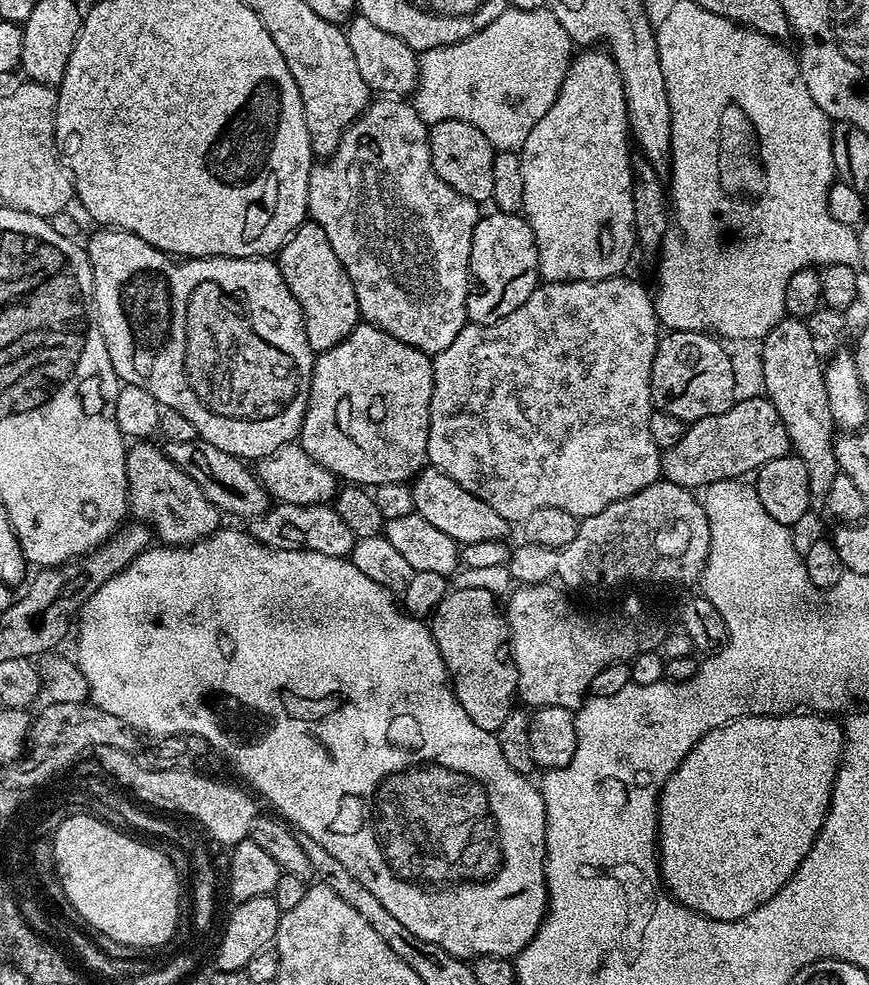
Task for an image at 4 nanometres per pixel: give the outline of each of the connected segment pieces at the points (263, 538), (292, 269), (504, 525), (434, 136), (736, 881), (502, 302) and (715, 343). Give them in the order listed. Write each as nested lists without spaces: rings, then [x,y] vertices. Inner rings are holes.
[[[273,503],[267,512],[251,521],[252,537],[267,548],[282,550],[314,550],[318,554],[351,557],[358,537],[350,531],[346,522],[337,514],[331,503],[326,504],[281,504]]]
[[[311,218],[305,219],[304,223],[296,227],[296,231],[280,247],[278,263],[286,286],[290,286],[304,315],[306,338],[310,342],[313,353],[319,354],[338,346],[338,342],[345,340],[355,330],[356,325],[361,323],[360,311],[358,310],[358,298],[354,294],[354,286],[342,262],[338,262],[338,254],[334,254],[322,226],[318,226]]]
[[[428,466],[421,469],[413,479],[412,493],[416,512],[438,530],[445,531],[447,536],[454,538],[458,544],[504,540],[507,537],[510,528],[508,520],[487,506],[486,502],[462,489],[458,482],[437,468]]]
[[[447,120],[429,127],[428,141],[432,165],[438,178],[442,178],[446,186],[471,200],[491,201],[494,190],[494,158],[497,151],[486,138],[486,134],[482,134],[482,130],[470,126],[470,122]]]
[[[828,714],[737,716],[707,732],[682,758],[658,797],[660,878],[671,896],[712,920],[741,920],[774,898],[822,830],[844,742],[843,723]]]
[[[492,210],[492,213],[481,215],[479,222],[474,226],[474,242],[470,246],[470,273],[474,281],[474,290],[468,294],[468,319],[474,324],[493,324],[506,314],[514,314],[530,294],[534,294],[537,284],[541,283],[540,259],[538,246],[532,233],[531,226],[523,215],[514,212]]]
[[[669,331],[664,335],[657,339],[650,374],[650,390],[655,411],[674,414],[674,418],[691,422],[730,410],[730,406],[738,399],[738,393],[736,368],[732,365],[727,350],[723,348],[725,345],[707,331]]]

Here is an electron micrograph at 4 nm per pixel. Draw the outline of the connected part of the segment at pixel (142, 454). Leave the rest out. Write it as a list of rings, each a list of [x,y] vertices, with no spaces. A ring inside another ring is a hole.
[[[136,442],[125,451],[124,465],[126,466],[126,482],[128,483],[128,511],[137,521],[141,521],[152,529],[155,539],[164,546],[183,546],[189,542],[203,540],[205,536],[211,536],[222,524],[222,513],[219,508],[213,506],[198,490],[194,478],[190,474],[182,474],[174,462],[170,462],[167,451],[160,448],[156,442]]]

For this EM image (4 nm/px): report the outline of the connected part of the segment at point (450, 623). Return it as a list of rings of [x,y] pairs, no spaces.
[[[452,588],[430,615],[432,637],[444,659],[452,692],[477,726],[497,732],[514,711],[518,670],[512,657],[508,621],[497,597],[486,590]]]

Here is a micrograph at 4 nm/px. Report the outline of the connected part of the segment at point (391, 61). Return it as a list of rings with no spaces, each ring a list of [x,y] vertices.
[[[359,14],[353,15],[347,21],[346,31],[354,62],[368,89],[388,98],[408,98],[415,93],[416,83],[420,77],[417,49],[406,46],[406,42],[402,42],[402,38],[394,38],[394,34],[386,34],[386,30],[374,26],[370,18]]]

